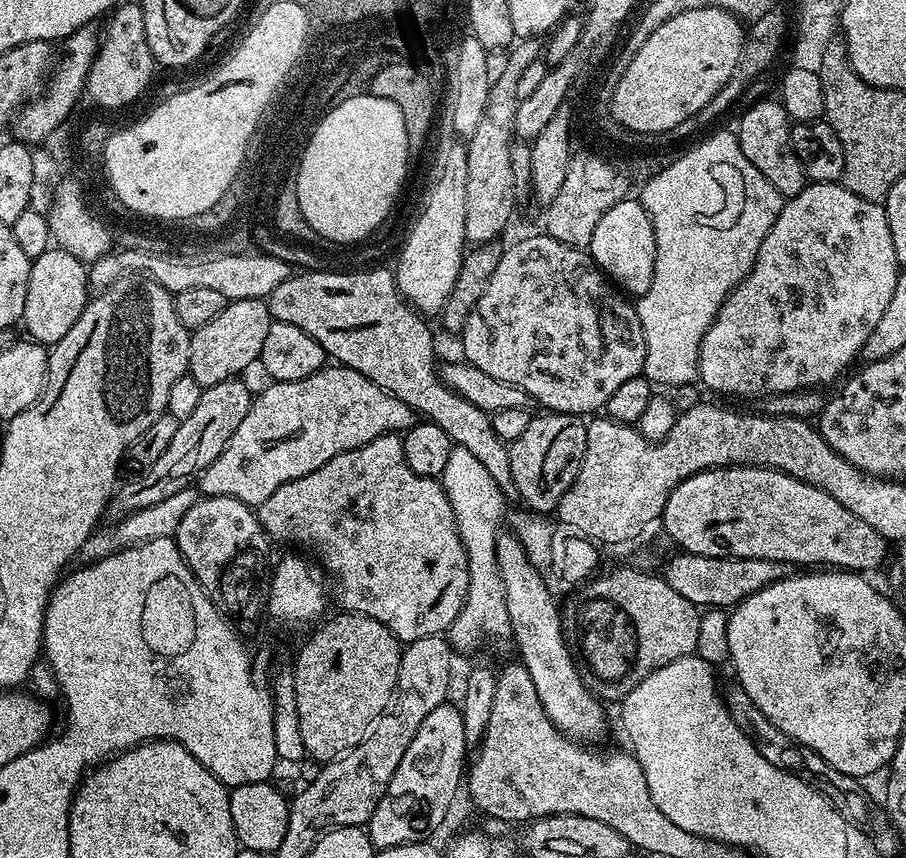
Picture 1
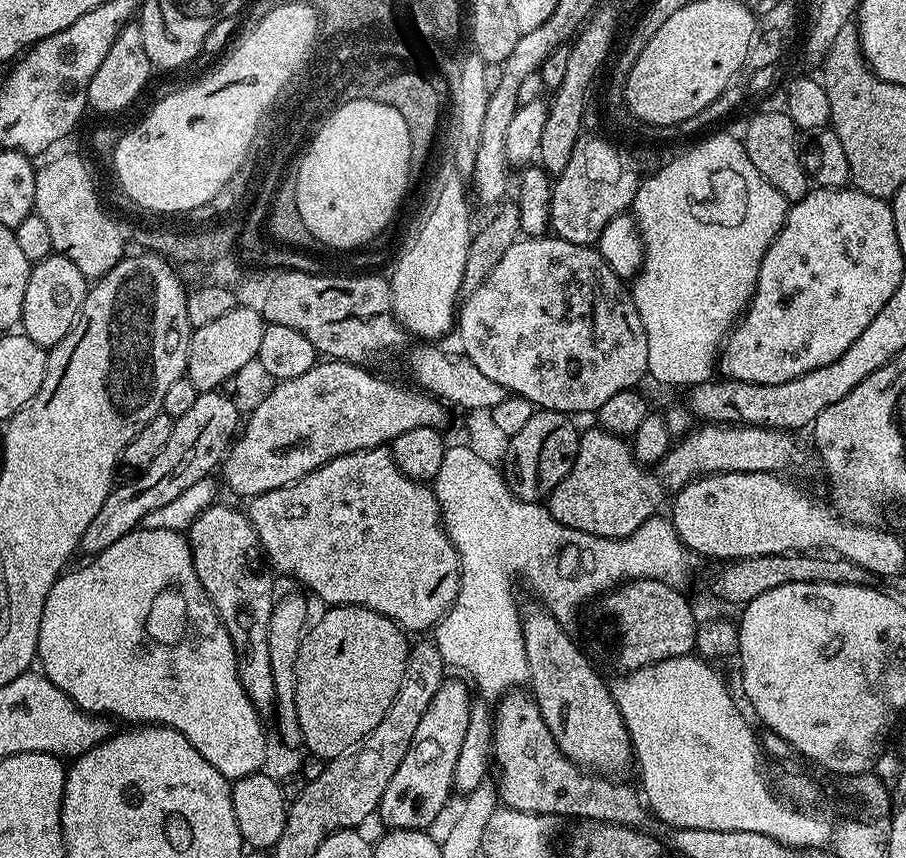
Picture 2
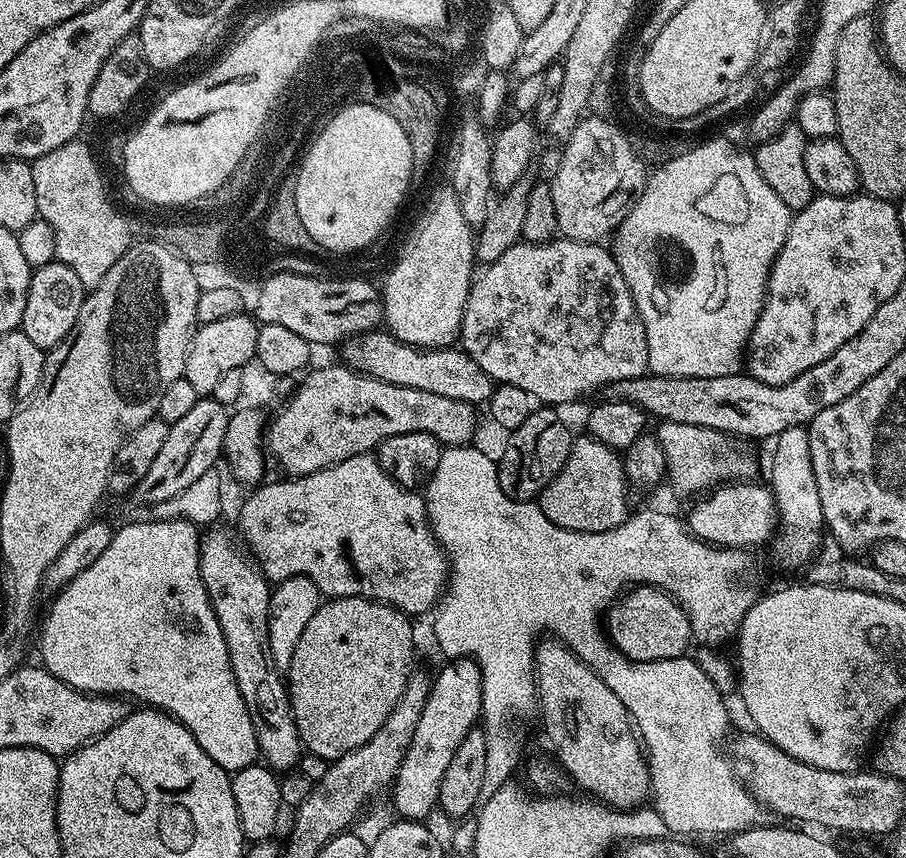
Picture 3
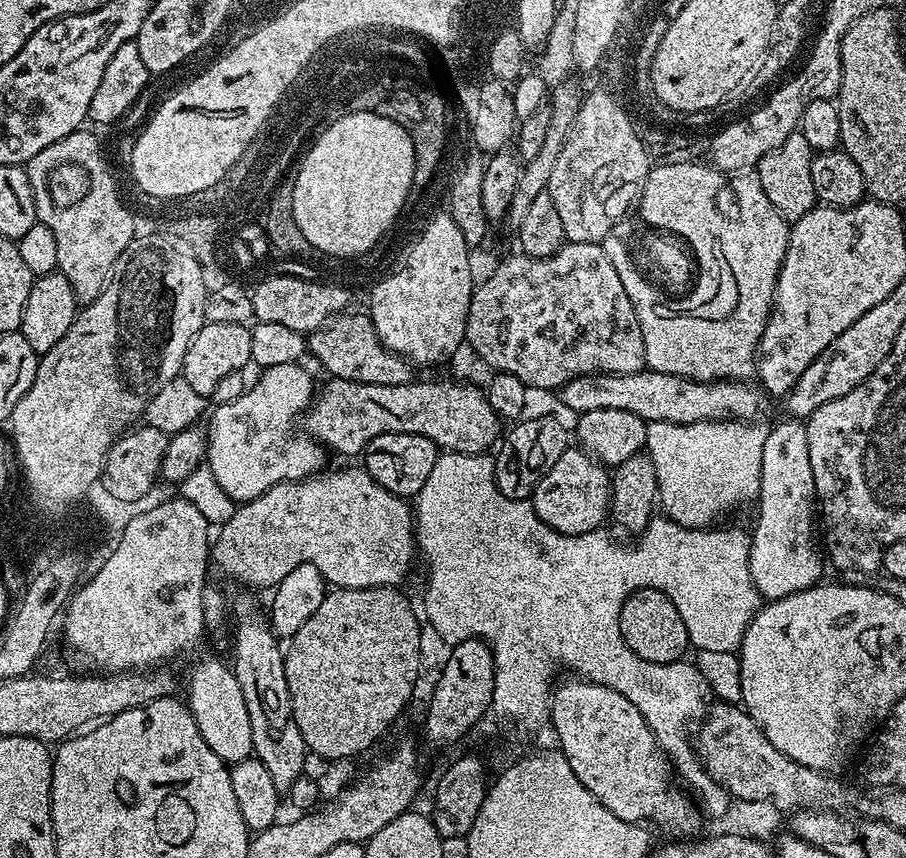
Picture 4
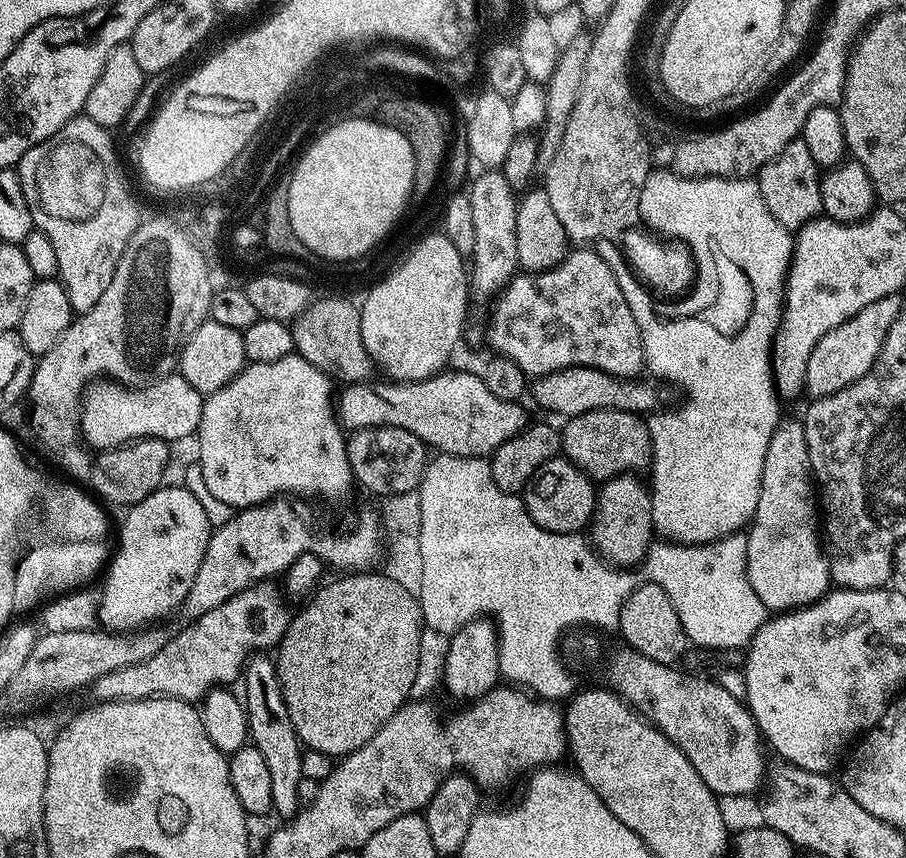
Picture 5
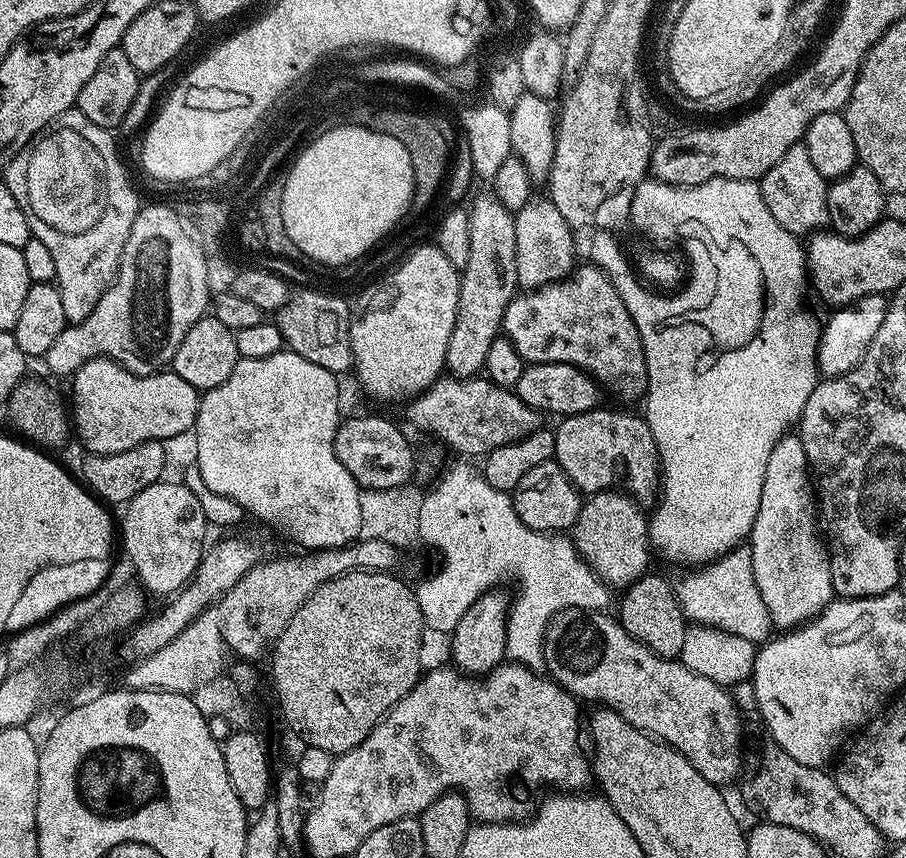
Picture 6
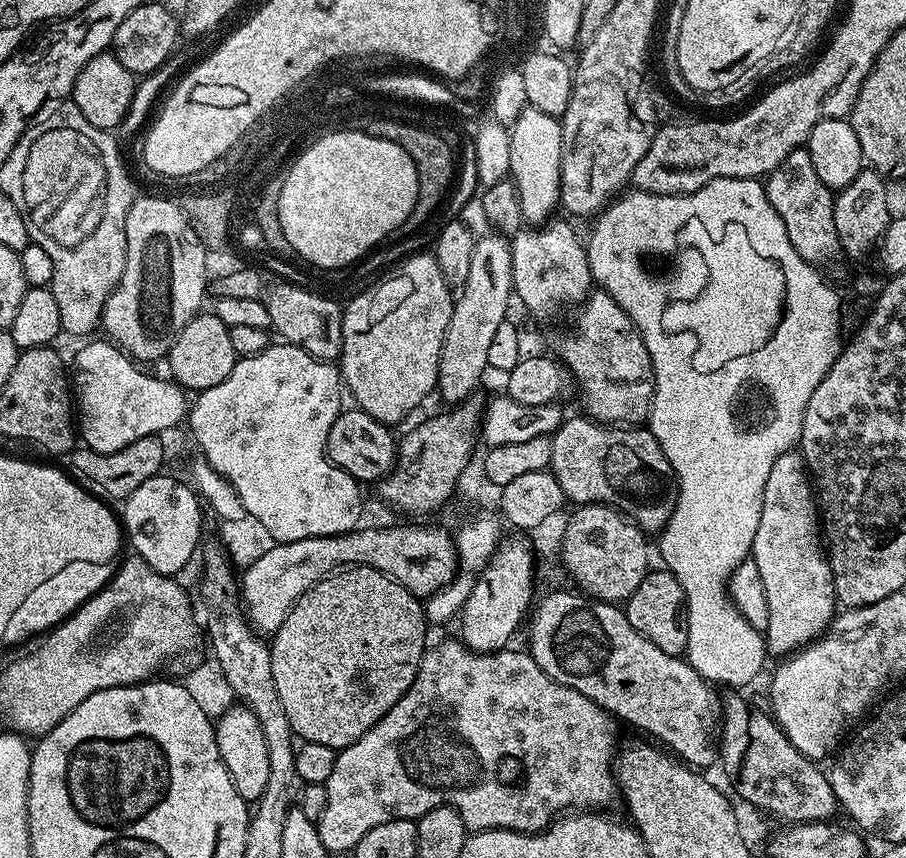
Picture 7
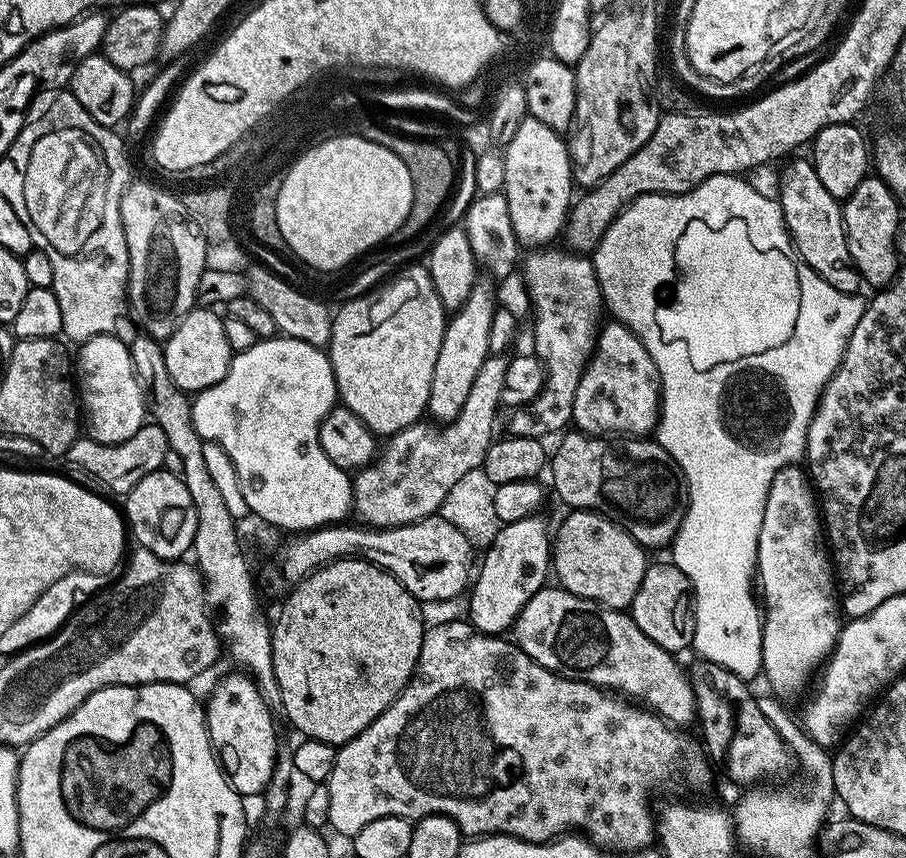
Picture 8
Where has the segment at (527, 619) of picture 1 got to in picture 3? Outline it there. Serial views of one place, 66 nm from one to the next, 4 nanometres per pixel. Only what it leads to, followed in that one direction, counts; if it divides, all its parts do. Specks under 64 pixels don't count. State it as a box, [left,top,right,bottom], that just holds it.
[536,638,649,810]

